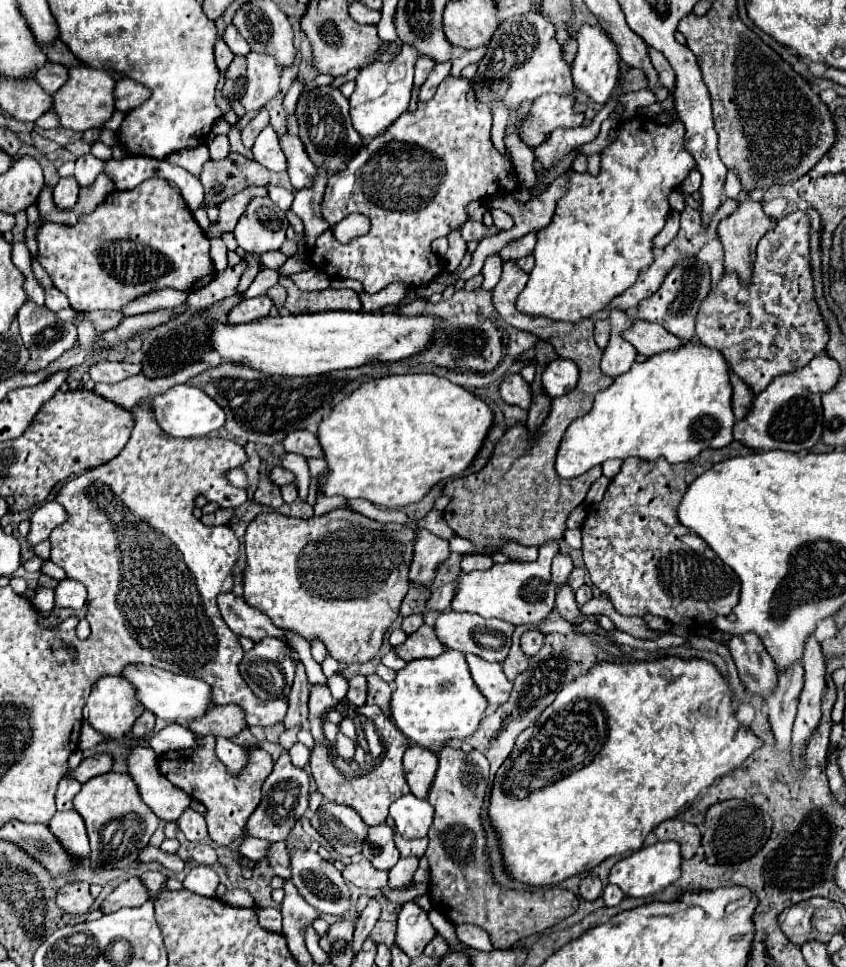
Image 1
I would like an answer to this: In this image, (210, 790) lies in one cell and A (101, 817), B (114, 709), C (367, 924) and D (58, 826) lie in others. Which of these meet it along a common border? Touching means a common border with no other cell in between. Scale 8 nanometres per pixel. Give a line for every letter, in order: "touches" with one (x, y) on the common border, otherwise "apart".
A: apart
B: apart
C: apart
D: apart

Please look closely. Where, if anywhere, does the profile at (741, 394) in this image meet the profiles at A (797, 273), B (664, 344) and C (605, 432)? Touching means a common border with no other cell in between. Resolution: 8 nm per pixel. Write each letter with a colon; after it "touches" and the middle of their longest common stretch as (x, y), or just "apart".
A: touches (742, 380)
B: apart
C: touches (731, 393)

